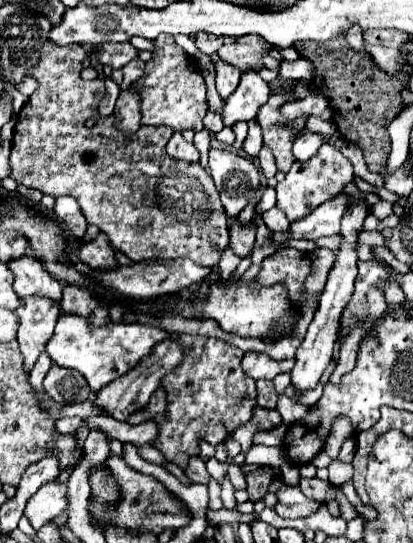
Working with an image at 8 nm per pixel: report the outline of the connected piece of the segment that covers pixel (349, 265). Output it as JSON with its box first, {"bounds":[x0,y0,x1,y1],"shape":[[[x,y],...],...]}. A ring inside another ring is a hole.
{"bounds":[290,198,368,394],"shape":[[[350,198],[350,200],[352,200],[352,206],[348,210],[348,214],[342,218],[342,232],[340,232],[342,238],[344,238],[342,246],[340,246],[340,250],[336,254],[336,262],[334,262],[334,266],[330,270],[330,276],[328,276],[326,288],[322,292],[322,298],[320,298],[318,310],[314,314],[314,320],[310,322],[304,340],[296,350],[296,364],[294,364],[292,372],[290,372],[292,386],[300,394],[316,388],[316,384],[320,382],[320,376],[328,368],[328,364],[332,360],[332,350],[334,350],[338,326],[340,326],[340,314],[346,308],[346,302],[350,300],[350,294],[354,292],[354,278],[358,274],[358,270],[356,270],[356,262],[358,262],[358,258],[356,258],[356,234],[362,230],[362,222],[366,218],[368,204],[362,202],[362,200],[354,200],[354,198]]]}

